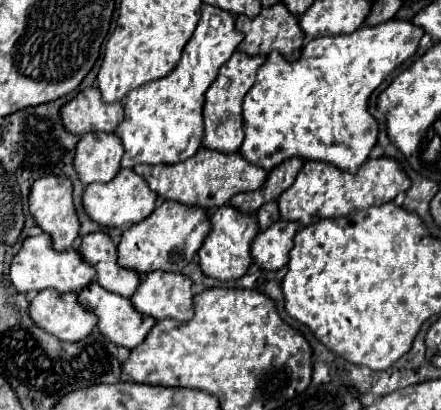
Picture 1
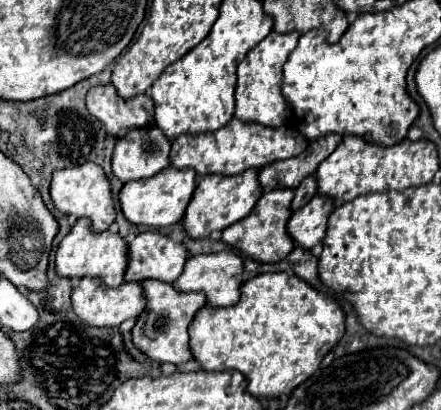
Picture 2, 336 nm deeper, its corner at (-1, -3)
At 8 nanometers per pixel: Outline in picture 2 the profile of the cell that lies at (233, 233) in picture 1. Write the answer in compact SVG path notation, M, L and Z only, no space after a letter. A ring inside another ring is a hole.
M273 190L263 194L255 208L251 210L249 216L245 216L243 220L231 224L229 228L223 230L221 234L221 242L225 242L227 246L231 246L233 250L241 252L243 256L259 262L259 264L271 264L271 262L281 262L291 250L293 250L293 240L289 238L285 224L291 216L291 200L293 200L293 192L291 190Z

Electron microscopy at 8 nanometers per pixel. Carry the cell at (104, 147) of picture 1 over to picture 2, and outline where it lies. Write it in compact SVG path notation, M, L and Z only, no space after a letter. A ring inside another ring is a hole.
M147 124L145 128L133 128L123 138L117 138L111 158L111 170L115 178L119 178L121 182L149 178L169 166L169 150L171 142L163 136L163 132L155 124Z

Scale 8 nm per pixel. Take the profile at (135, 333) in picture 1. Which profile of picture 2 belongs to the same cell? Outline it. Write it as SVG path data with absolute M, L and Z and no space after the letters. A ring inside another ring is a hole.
M143 280L141 288L143 288L143 298L145 298L145 310L133 328L135 348L157 362L181 364L181 362L191 360L187 326L193 320L195 312L205 304L205 296L201 292L187 292L187 294L175 292L171 284L157 282L157 280Z

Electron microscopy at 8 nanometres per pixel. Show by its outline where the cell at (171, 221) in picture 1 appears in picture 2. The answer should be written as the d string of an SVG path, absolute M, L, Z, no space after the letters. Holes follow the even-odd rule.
M241 172L241 176L205 176L199 180L193 198L187 206L187 212L179 224L187 238L209 238L211 232L225 230L227 226L243 220L253 210L259 196L261 186L257 182L257 172Z

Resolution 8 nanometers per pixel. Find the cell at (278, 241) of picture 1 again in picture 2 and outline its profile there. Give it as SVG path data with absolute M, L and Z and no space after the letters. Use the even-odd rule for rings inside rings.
M319 194L313 196L303 208L293 212L287 222L291 240L305 250L311 250L315 244L319 244L325 238L329 210L333 210L333 200Z

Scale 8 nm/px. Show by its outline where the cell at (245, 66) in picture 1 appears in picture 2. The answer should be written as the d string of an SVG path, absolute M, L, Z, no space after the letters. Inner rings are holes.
M271 32L267 38L263 38L255 48L249 50L249 54L243 58L243 62L237 66L237 88L235 88L235 116L241 122L255 122L261 126L283 126L291 118L291 108L287 106L285 98L281 96L281 68L295 48L299 40L297 32L279 34Z

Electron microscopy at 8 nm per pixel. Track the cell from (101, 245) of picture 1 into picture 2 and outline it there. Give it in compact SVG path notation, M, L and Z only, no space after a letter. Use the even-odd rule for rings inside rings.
M143 232L129 244L125 280L141 282L151 278L173 284L181 274L185 260L187 250L183 244L157 232Z

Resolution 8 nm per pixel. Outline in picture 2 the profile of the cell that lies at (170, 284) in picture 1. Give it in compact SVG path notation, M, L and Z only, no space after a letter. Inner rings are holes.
M223 250L217 254L201 254L191 256L185 262L185 268L181 276L173 282L173 286L179 292L203 292L207 298L207 304L211 306L231 306L239 300L239 286L241 286L241 274L243 274L243 262L235 252Z

